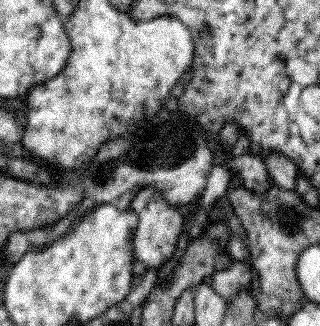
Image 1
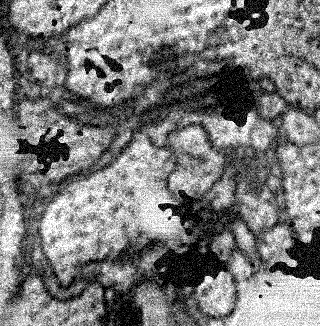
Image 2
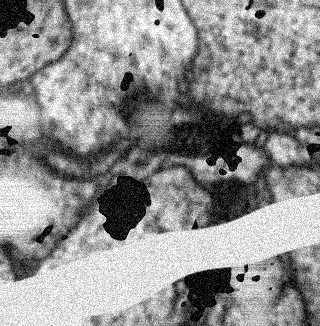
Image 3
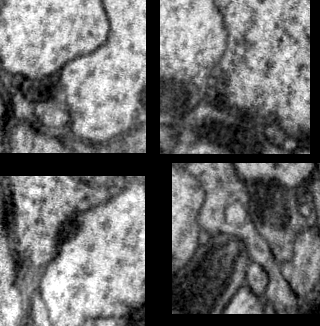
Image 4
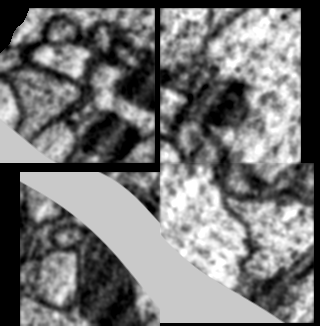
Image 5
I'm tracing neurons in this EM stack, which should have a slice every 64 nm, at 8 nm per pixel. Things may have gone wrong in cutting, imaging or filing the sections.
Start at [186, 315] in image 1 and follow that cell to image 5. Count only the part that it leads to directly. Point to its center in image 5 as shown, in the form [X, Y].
[70, 237]

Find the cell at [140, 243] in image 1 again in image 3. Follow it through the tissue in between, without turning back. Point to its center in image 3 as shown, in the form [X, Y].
[181, 193]

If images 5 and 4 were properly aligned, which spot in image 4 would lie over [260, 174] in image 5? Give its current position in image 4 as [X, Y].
[94, 135]

